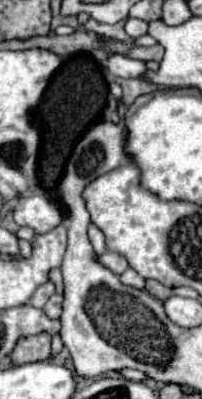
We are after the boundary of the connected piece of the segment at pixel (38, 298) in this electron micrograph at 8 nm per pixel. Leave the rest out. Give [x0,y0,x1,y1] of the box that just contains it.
[30,281,54,307]

